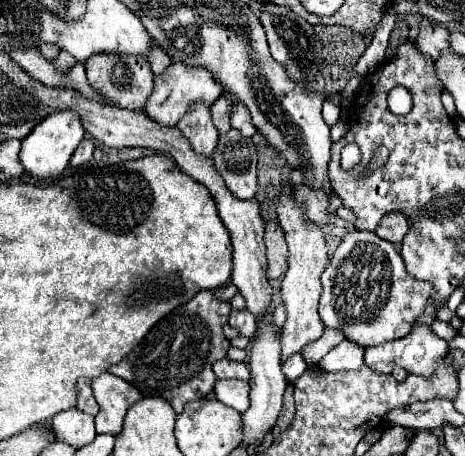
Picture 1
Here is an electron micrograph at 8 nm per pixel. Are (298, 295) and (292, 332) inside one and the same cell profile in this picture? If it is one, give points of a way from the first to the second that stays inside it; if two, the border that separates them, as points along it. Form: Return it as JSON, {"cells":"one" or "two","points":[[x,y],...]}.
{"cells":"one","points":[[292,328]]}

